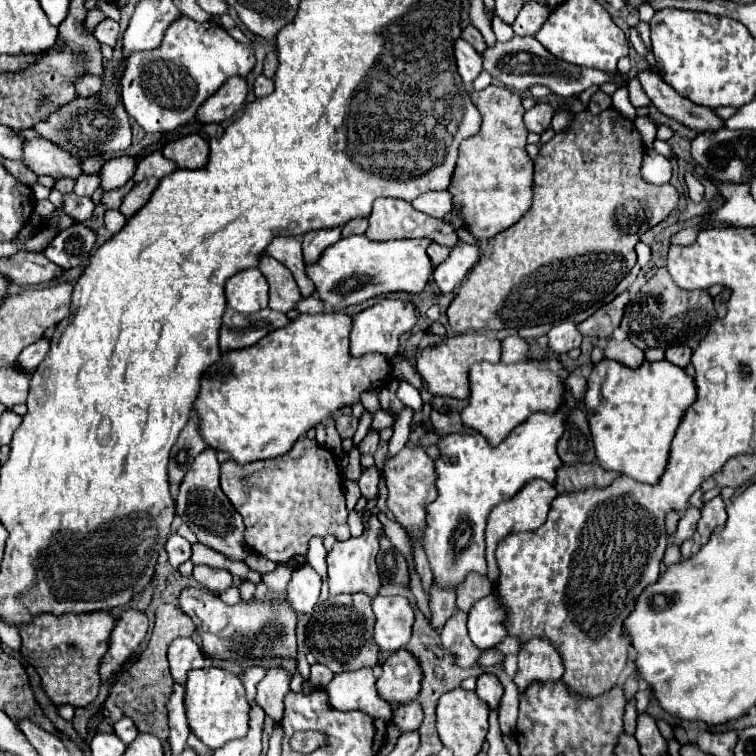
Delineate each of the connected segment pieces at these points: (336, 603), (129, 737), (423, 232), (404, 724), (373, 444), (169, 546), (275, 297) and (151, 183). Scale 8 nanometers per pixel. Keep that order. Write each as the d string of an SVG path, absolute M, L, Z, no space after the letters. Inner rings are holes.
M354 593L328 597L320 607L316 607L308 623L308 645L316 661L326 665L332 673L356 671L362 667L374 667L378 663L380 649L374 641L376 619L370 601L372 599L366 593Z
M124 717L124 719L120 719L120 721L114 725L114 733L128 745L128 743L132 743L132 741L136 739L136 735L138 735L140 731L138 731L138 727L134 725L132 719Z
M376 199L372 215L368 217L370 227L366 229L366 237L370 241L390 241L390 239L430 239L432 243L438 245L456 245L458 243L458 235L454 233L454 227L444 223L442 219L434 219L426 213L416 211L410 203L402 201L402 199Z
M408 701L400 705L394 713L394 723L400 727L400 731L416 731L424 719L424 711L418 701Z
M368 433L368 435L364 437L364 441L360 443L360 455L364 455L364 453L374 455L376 447L378 447L378 433Z
M174 533L174 535L170 535L170 539L166 543L166 551L168 551L170 565L172 567L180 567L184 561L190 559L192 545L184 537L180 537L178 533Z
M262 255L260 257L260 265L258 269L262 271L262 275L266 277L268 285L270 285L270 309L274 311L282 311L288 313L294 309L294 305L302 299L302 293L292 277L292 273L278 263L276 259Z
M144 179L144 183L136 183L132 187L132 191L124 197L122 201L122 207L120 207L120 213L128 219L132 215L136 215L146 203L148 199L152 197L152 193L156 191L158 187L158 181L156 179Z

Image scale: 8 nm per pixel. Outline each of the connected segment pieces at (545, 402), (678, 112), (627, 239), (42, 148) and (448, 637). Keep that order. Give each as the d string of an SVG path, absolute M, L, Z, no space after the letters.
M554 355L544 359L528 359L512 365L504 363L474 363L470 367L470 403L462 411L462 421L470 429L482 433L492 445L498 445L508 433L524 423L532 413L552 413L560 407L568 389L568 369Z
M642 71L642 73L638 73L638 79L640 79L642 89L646 91L648 99L652 101L652 105L660 113L686 125L688 129L692 129L696 133L704 133L704 131L716 131L716 129L724 127L724 121L712 109L694 105L692 101L680 97L668 83L664 83L660 79L660 75L656 75L652 71Z
M606 109L600 115L592 115L590 111L582 111L576 115L574 123L562 131L556 133L554 139L550 139L548 143L540 145L540 153L534 157L534 203L528 209L528 213L514 223L512 227L508 227L508 231L502 231L500 235L494 235L492 239L484 241L482 249L486 251L486 255L480 259L480 263L476 263L476 267L468 273L468 279L464 281L464 287L460 287L458 295L450 301L448 305L448 323L456 333L470 333L470 331L478 331L478 329L492 329L492 331L502 331L502 329L522 329L522 327L534 327L534 325L544 325L544 323L562 323L564 319L602 303L602 299L606 295L610 295L616 285L624 279L624 275L634 267L636 263L636 253L634 253L634 245L640 241L640 237L652 229L654 225L658 225L660 221L664 221L676 207L678 207L678 191L668 183L668 185L648 185L644 183L644 179L640 177L640 165L642 165L642 151L644 151L644 143L642 137L638 133L638 129L634 127L634 121L626 119L622 113L618 113L616 109Z
M32 139L24 141L22 145L22 163L36 175L48 175L54 179L60 177L78 177L82 173L78 159L68 155L66 151L60 151L54 143L48 143L46 139Z
M456 611L446 621L446 627L442 627L440 639L442 639L442 647L454 657L454 663L458 667L468 669L468 667L476 665L476 661L480 657L480 651L476 651L476 647L472 647L472 641L468 639L466 613Z

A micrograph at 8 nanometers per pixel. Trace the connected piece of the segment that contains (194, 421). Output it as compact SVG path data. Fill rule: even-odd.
M192 415L188 425L184 427L184 431L180 433L176 445L172 447L172 455L170 455L170 483L178 485L182 483L188 467L194 463L196 455L200 451L204 451L208 445L204 443L202 435L200 435L200 417Z

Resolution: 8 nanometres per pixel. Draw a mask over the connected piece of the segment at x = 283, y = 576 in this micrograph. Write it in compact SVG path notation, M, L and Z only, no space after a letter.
M278 565L272 573L266 573L262 575L262 581L276 593L284 593L286 591L286 585L290 581L290 575L292 575L294 567L286 567L286 565Z

